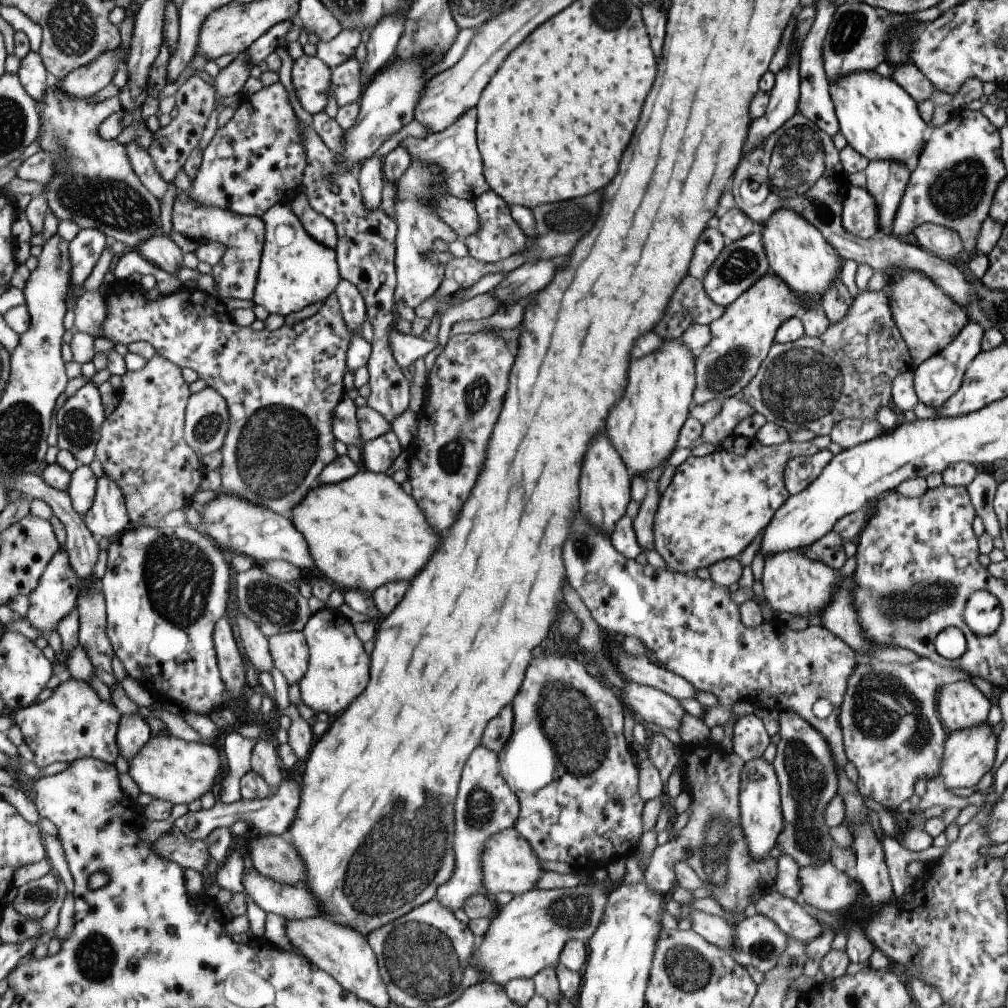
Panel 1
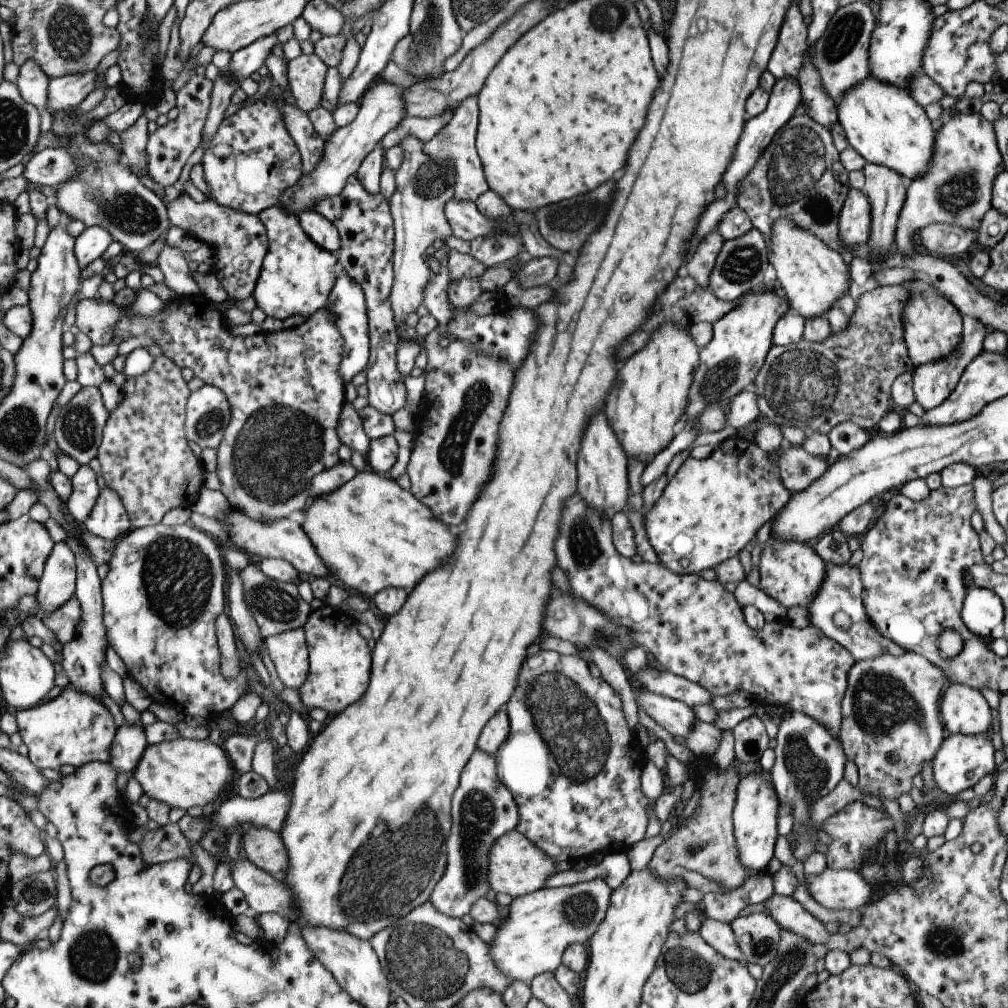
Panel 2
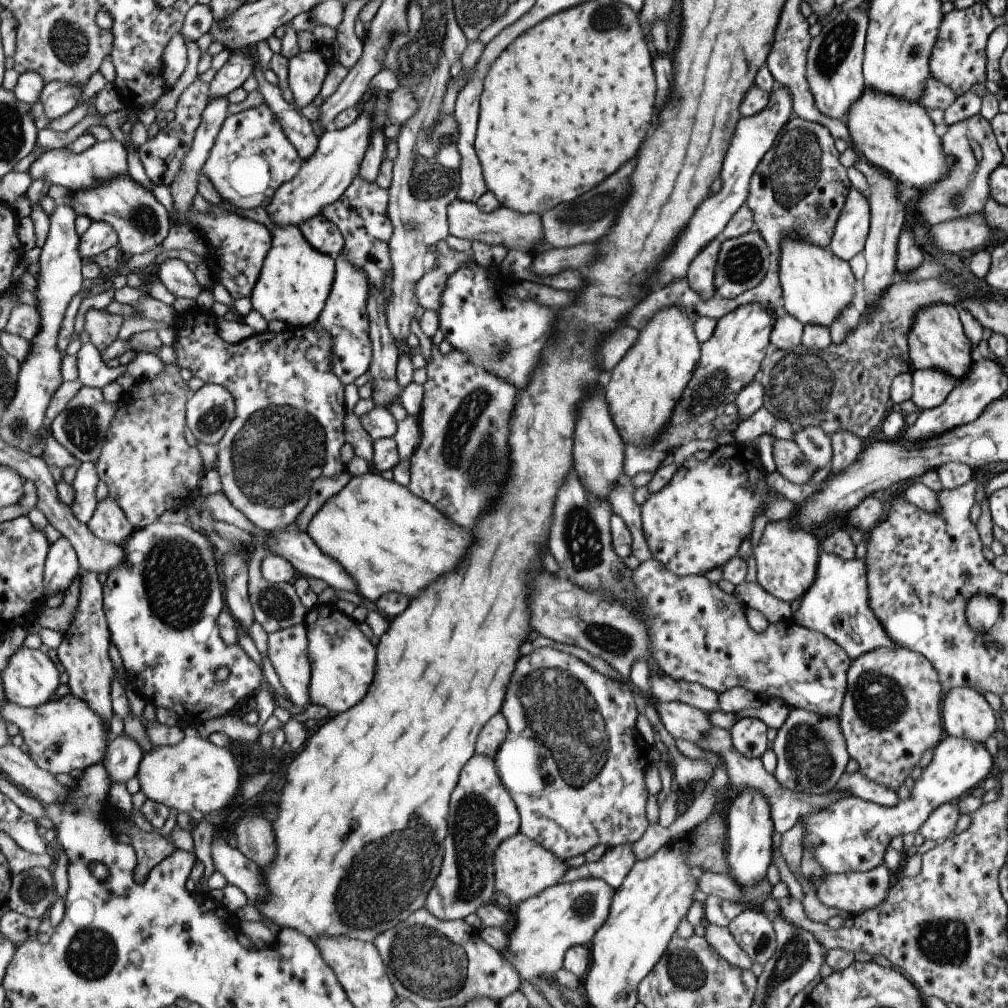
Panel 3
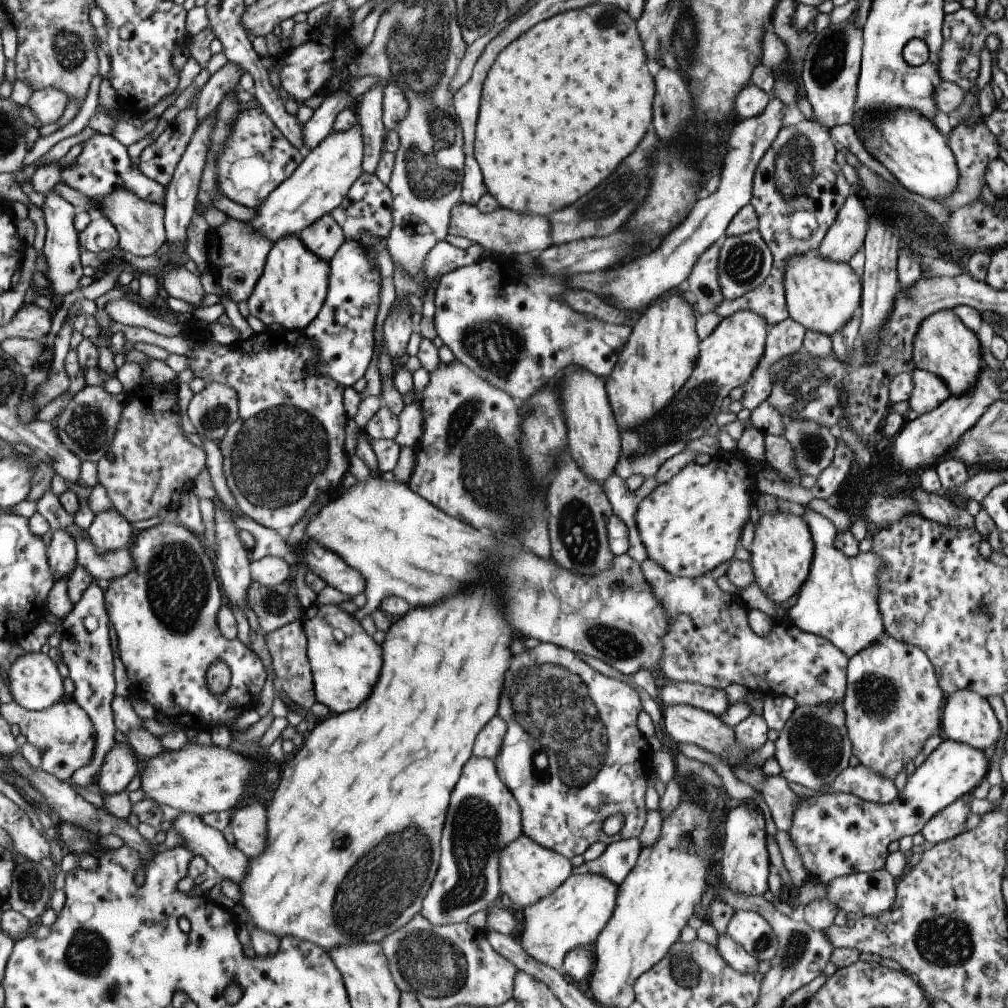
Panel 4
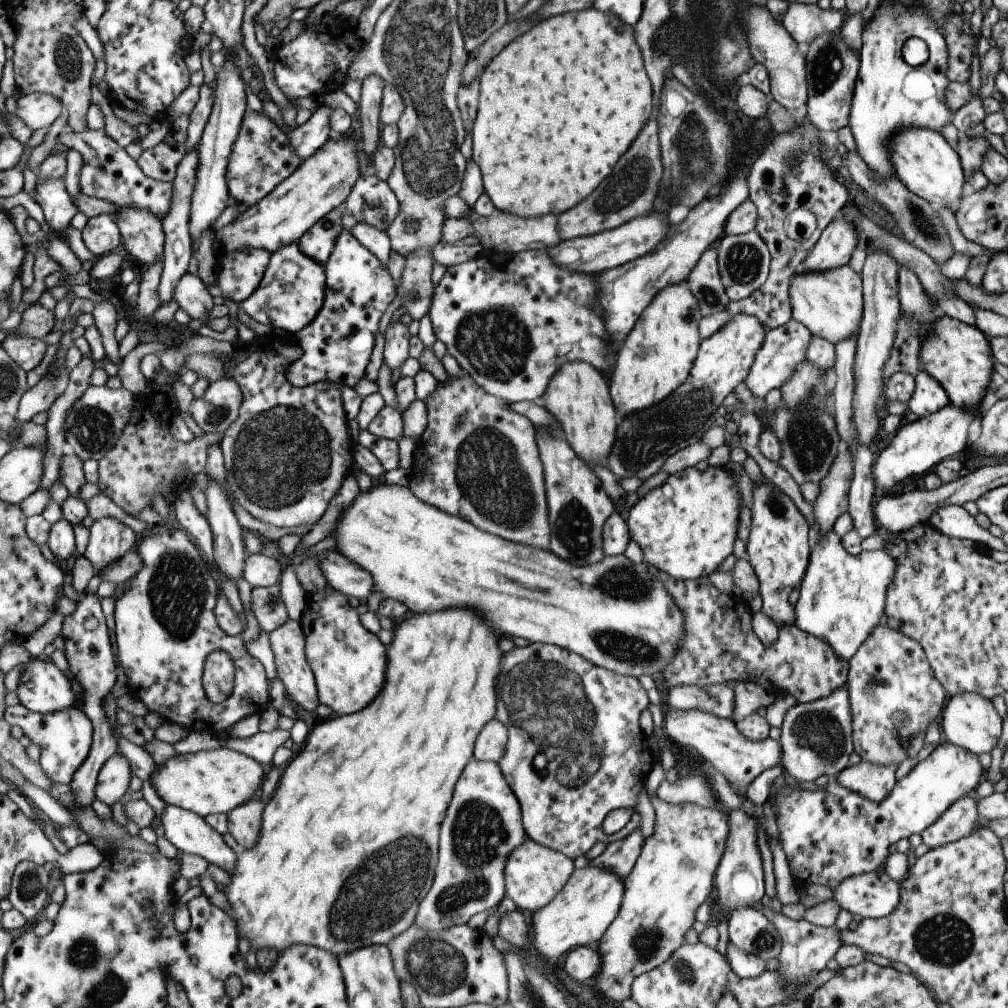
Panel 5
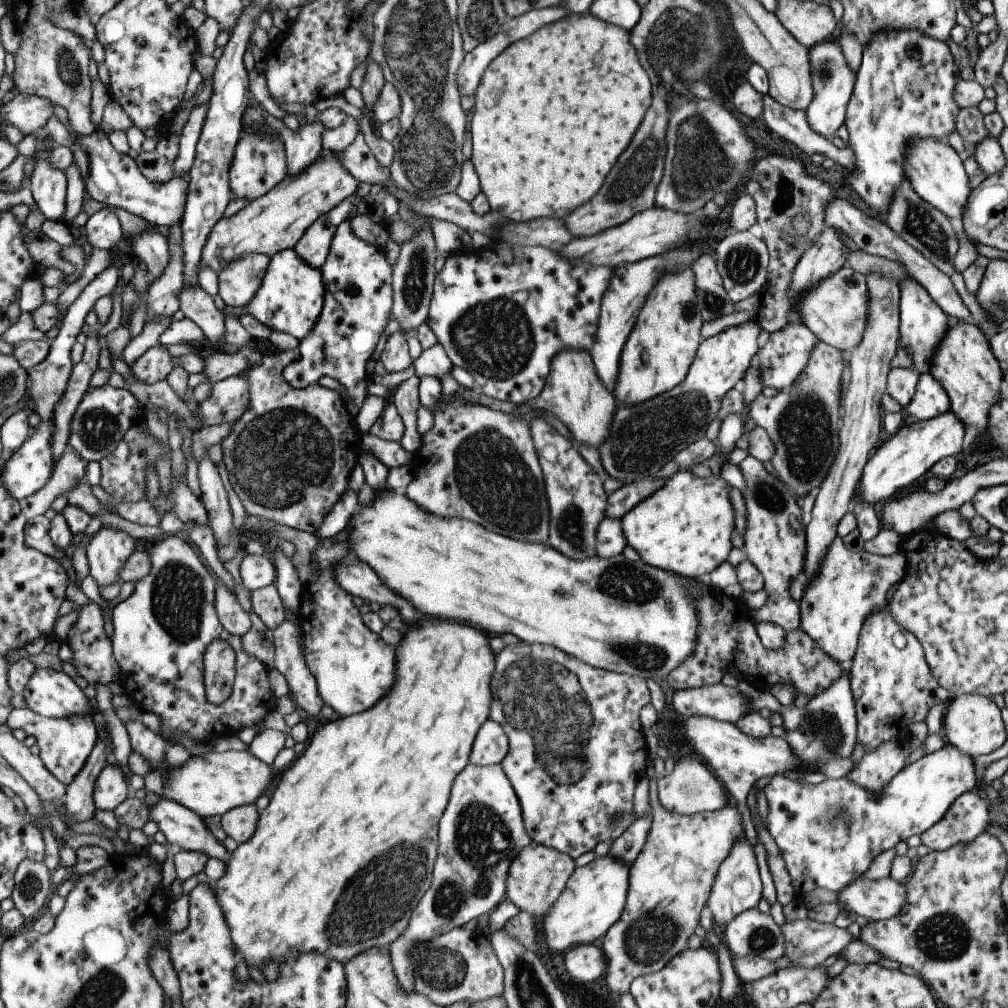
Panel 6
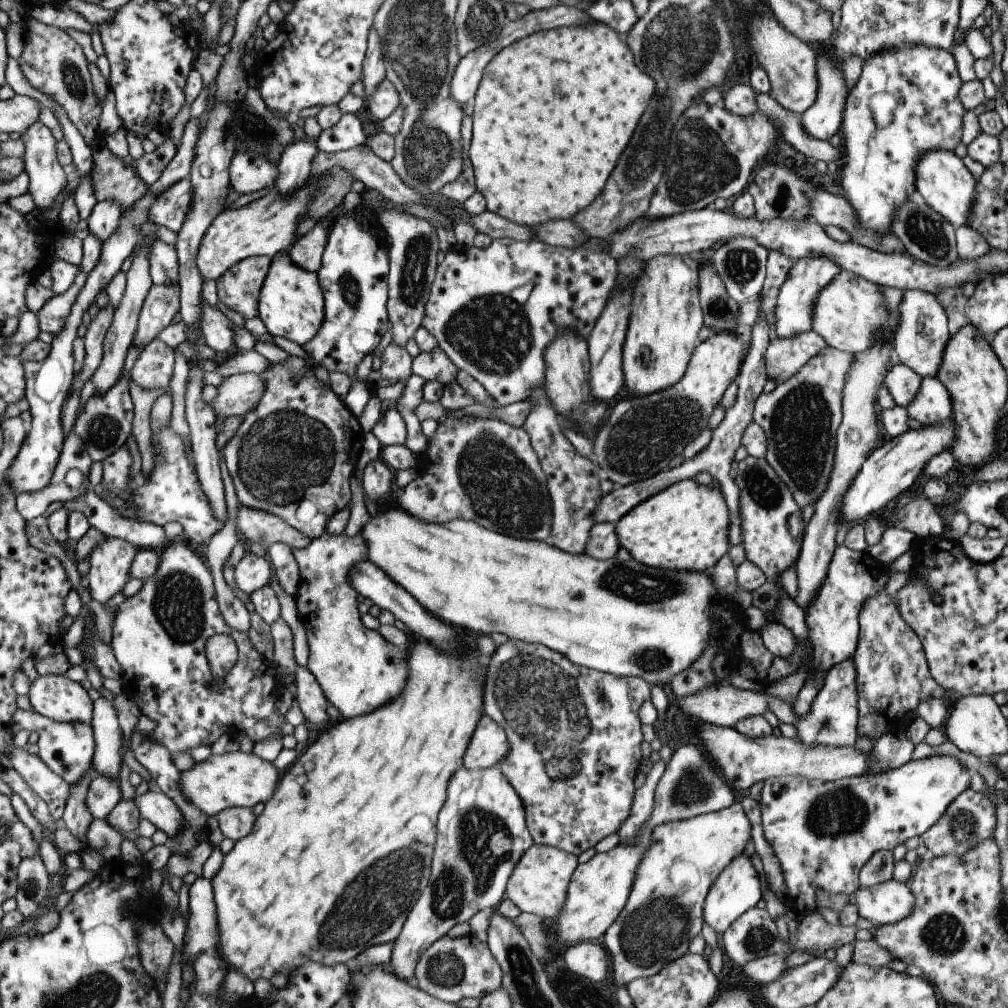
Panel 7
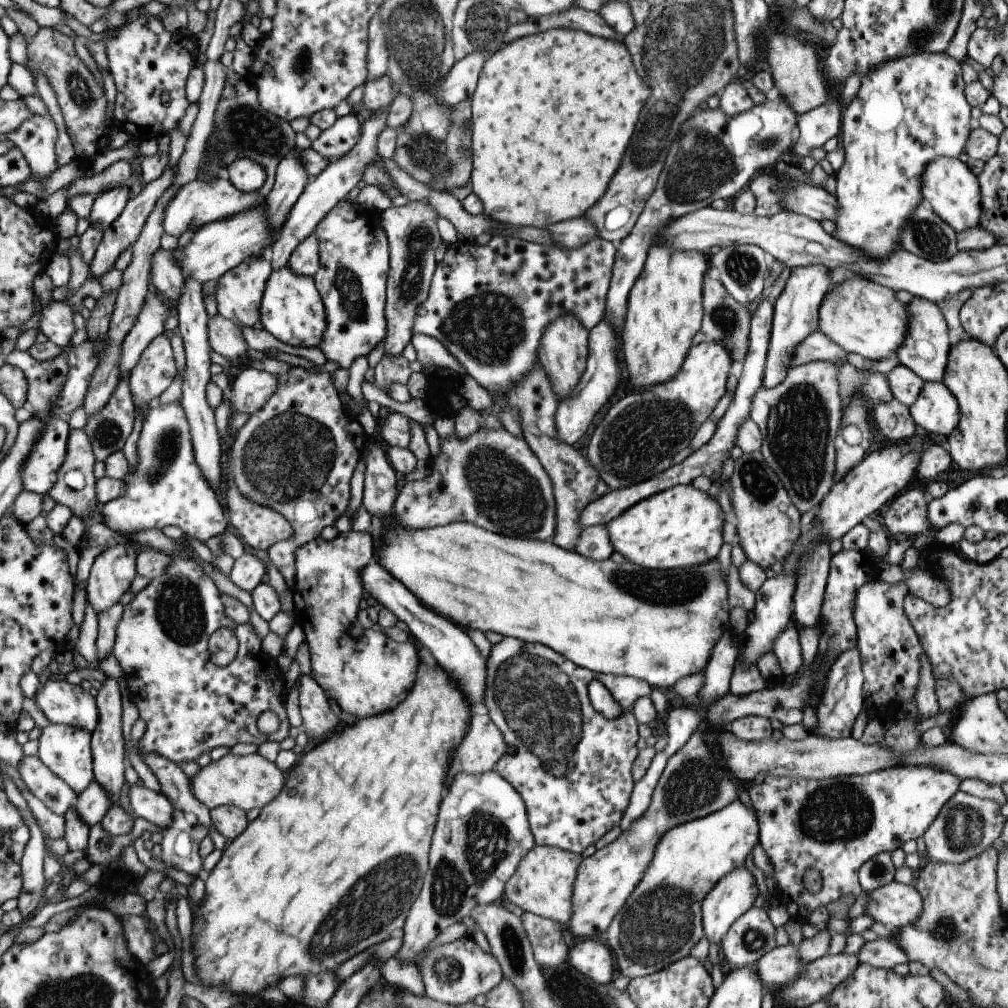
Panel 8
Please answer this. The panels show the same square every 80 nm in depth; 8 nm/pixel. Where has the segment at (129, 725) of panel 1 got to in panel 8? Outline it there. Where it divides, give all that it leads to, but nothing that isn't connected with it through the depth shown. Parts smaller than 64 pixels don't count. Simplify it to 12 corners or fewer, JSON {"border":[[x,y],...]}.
{"border":[[94,780],[72,807],[88,827],[101,821],[111,800]]}

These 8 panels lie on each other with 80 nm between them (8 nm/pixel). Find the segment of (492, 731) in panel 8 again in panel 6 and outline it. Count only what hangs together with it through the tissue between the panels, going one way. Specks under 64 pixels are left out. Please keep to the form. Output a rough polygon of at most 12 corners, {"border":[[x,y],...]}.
{"border":[[487,720],[473,742],[468,763],[501,762],[508,740],[500,724]]}

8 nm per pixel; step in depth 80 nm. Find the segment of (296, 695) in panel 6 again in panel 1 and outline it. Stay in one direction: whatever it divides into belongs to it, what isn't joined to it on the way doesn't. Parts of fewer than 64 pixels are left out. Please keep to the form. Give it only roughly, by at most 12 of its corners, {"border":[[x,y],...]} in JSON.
{"border":[[302,631],[271,635],[273,666],[288,685],[297,684],[308,663]]}

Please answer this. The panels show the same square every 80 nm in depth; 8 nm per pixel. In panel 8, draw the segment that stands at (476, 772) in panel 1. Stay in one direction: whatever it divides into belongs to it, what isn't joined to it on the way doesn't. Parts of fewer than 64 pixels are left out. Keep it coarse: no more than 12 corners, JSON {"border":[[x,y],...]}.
{"border":[[495,770],[455,773],[399,962],[502,900],[534,846]]}

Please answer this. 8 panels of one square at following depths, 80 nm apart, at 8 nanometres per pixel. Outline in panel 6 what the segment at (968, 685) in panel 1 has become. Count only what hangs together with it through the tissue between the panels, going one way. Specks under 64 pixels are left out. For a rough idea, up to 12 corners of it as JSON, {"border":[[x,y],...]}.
{"border":[[950,697],[943,740],[972,758],[1007,737],[991,698]]}

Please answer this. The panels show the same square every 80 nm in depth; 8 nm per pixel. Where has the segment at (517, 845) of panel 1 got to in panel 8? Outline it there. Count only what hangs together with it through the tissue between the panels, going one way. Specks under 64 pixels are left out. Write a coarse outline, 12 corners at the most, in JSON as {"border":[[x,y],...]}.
{"border":[[534,845],[502,900],[567,924],[580,854]]}

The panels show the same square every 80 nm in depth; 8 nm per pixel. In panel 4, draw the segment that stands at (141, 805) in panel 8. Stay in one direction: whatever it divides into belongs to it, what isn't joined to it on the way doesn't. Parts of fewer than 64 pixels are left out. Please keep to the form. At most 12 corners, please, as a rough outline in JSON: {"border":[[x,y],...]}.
{"border":[[198,816],[171,822],[183,847],[204,858],[222,879],[239,883],[248,858]]}

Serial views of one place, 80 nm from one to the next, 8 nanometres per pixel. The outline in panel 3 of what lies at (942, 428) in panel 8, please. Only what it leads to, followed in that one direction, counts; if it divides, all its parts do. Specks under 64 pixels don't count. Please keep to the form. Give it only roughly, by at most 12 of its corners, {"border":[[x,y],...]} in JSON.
{"border":[[914,369],[910,400],[918,410],[941,404],[956,380]]}

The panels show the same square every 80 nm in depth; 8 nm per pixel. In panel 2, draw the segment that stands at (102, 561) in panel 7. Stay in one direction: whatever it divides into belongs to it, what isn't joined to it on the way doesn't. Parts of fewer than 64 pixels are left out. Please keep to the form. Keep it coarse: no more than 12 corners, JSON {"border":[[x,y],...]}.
{"border":[[107,486],[81,524],[113,542],[131,530],[121,499]]}

